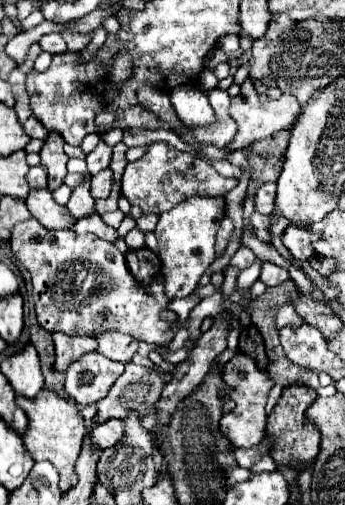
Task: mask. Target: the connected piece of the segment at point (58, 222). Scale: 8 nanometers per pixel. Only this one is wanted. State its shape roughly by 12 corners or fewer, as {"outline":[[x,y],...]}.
{"outline":[[31,189],[27,209],[47,229],[67,229],[69,213],[51,191]]}

